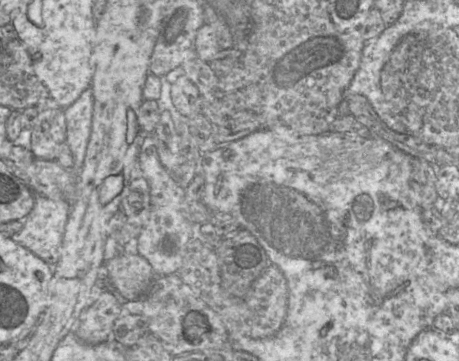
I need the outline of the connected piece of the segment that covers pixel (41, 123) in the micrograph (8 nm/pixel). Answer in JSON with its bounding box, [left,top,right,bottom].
[31,98,67,161]

